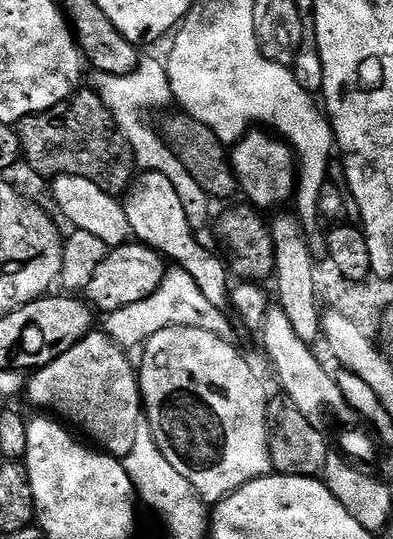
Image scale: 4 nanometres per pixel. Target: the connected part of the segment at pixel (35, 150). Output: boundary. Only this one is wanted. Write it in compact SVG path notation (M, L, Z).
M83 88L67 101L17 124L23 158L41 177L54 180L63 174L93 180L108 194L122 195L136 173L135 153L109 108L94 89Z

